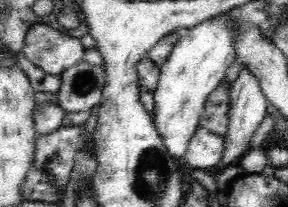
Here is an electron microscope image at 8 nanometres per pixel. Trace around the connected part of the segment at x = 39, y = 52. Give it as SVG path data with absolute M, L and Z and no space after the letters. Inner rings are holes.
M34 24L25 36L22 55L48 75L60 75L64 69L82 60L85 47L80 39L62 35L49 25Z

